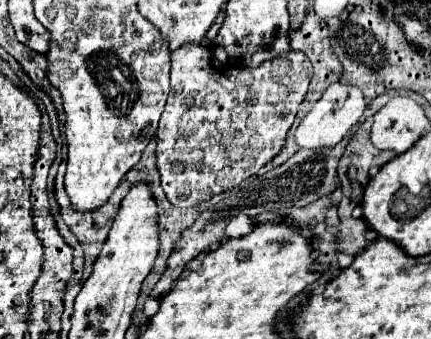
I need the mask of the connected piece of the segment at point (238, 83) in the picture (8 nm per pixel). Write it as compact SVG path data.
M184 44L182 48L178 48L175 52L170 52L170 92L168 92L168 98L166 98L166 104L164 104L164 112L158 120L158 128L156 128L156 136L158 136L158 148L156 148L156 156L158 156L158 170L160 170L160 180L162 180L162 188L164 188L164 194L166 198L174 204L174 206L198 206L200 202L204 200L210 200L212 196L220 194L220 192L226 192L234 186L238 186L242 180L254 176L268 160L272 160L278 150L284 146L284 140L286 140L286 132L290 130L294 118L296 118L296 112L298 112L298 106L300 102L304 100L306 92L308 92L308 84L310 84L310 78L312 78L312 64L310 60L306 58L306 54L302 52L296 52L296 50L290 50L284 54L284 58L274 58L274 60L268 60L264 62L262 66L258 68L232 68L232 66L224 66L220 64L212 50L206 48L204 44Z

